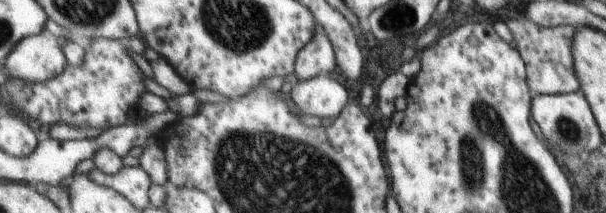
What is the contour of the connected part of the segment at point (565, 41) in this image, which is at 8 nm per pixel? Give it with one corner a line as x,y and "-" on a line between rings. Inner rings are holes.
525,16
510,18
506,24
511,30
513,39
516,40
516,49
526,64
530,90
542,95
554,95
576,92
579,89
577,76
573,72
571,52
573,36
577,30
572,25
541,27

